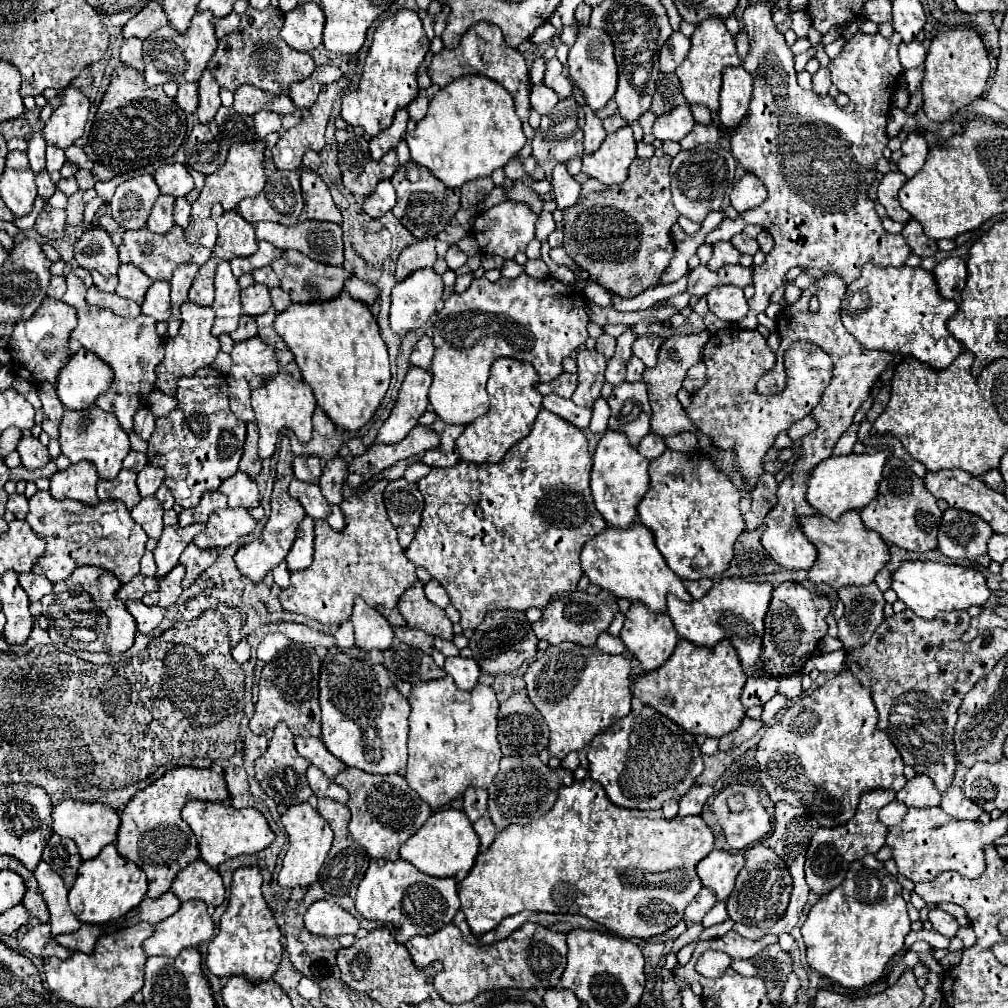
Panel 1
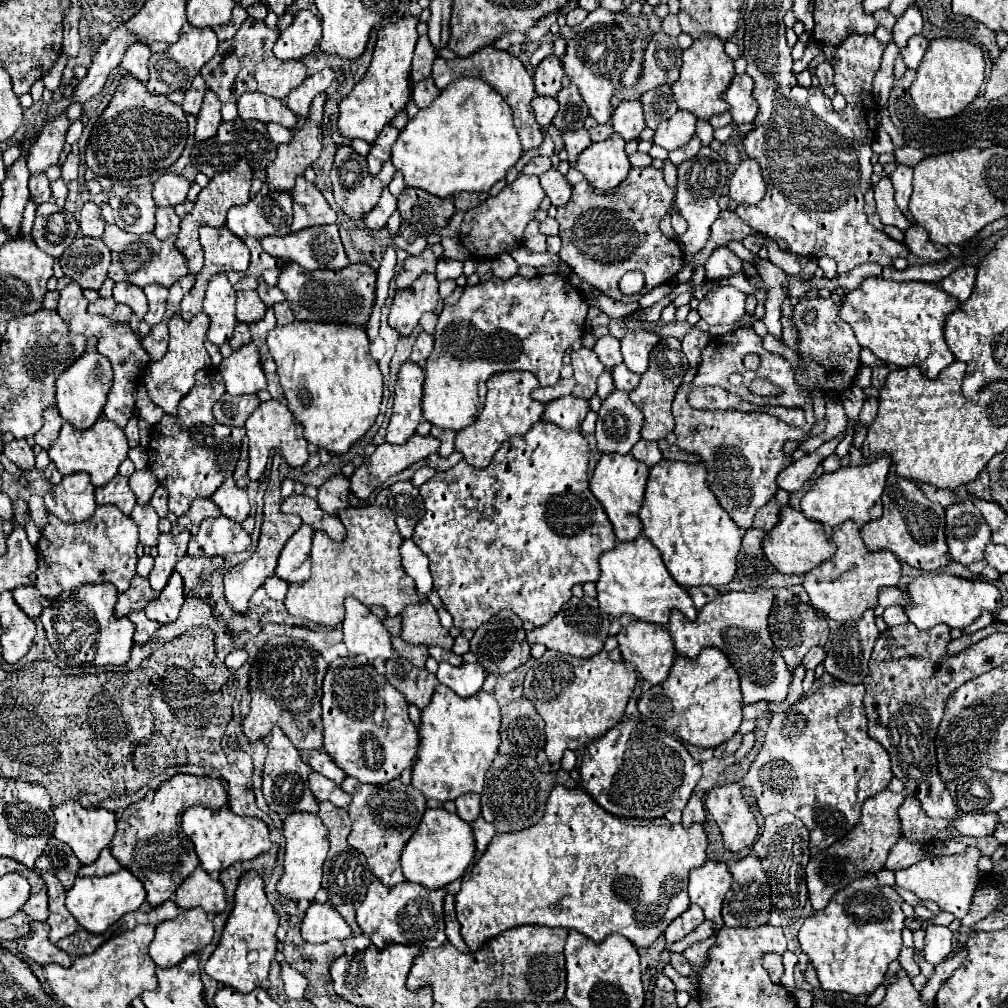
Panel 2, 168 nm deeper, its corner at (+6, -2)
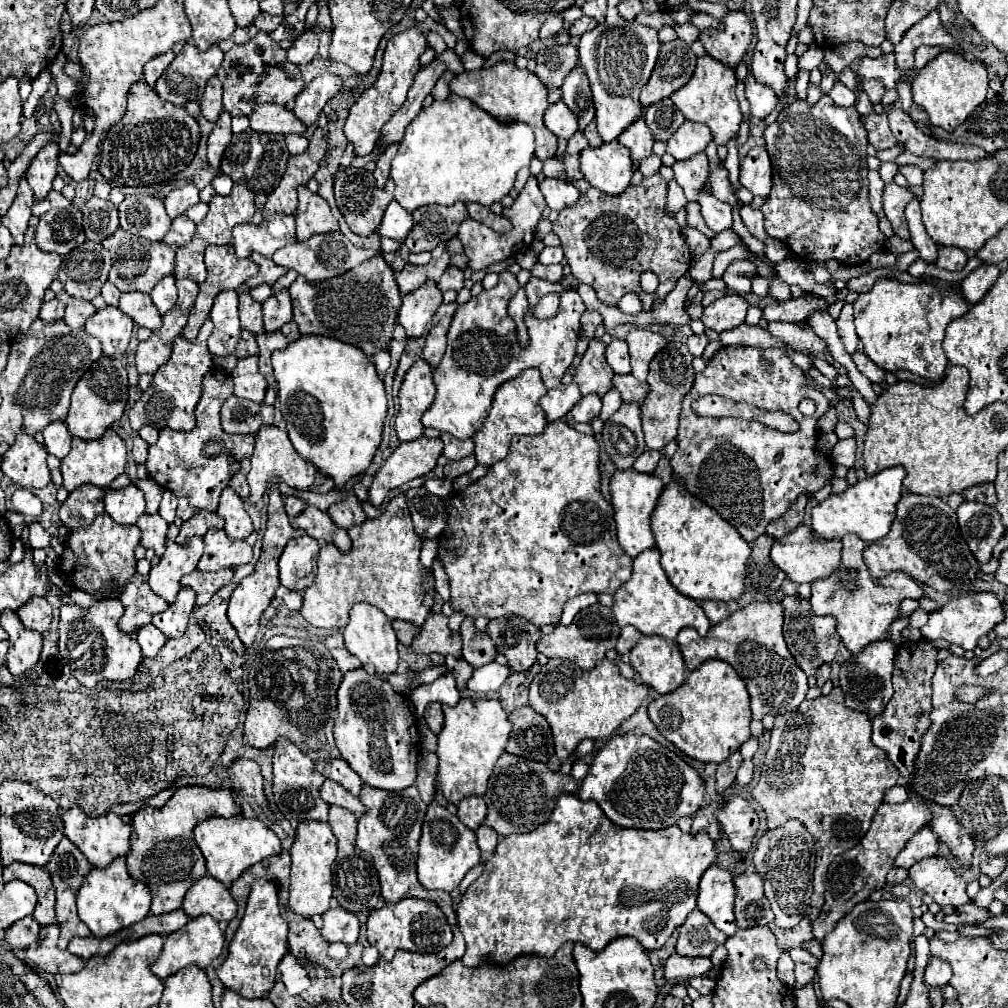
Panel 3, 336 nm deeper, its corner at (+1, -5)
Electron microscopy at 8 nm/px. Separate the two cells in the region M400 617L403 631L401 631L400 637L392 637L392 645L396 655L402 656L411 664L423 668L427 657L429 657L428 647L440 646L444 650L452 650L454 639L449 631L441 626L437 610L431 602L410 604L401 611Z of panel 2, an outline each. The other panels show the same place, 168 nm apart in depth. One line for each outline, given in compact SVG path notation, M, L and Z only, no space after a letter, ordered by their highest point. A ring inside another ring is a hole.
M431 602L410 604L401 611L400 617L403 627L400 634L401 639L410 644L424 644L427 647L440 646L444 650L452 650L454 639L449 634L449 631L441 626L437 610L432 606Z
M392 637L394 653L402 656L411 662L411 664L423 668L429 657L428 647L424 644L410 644L400 637Z

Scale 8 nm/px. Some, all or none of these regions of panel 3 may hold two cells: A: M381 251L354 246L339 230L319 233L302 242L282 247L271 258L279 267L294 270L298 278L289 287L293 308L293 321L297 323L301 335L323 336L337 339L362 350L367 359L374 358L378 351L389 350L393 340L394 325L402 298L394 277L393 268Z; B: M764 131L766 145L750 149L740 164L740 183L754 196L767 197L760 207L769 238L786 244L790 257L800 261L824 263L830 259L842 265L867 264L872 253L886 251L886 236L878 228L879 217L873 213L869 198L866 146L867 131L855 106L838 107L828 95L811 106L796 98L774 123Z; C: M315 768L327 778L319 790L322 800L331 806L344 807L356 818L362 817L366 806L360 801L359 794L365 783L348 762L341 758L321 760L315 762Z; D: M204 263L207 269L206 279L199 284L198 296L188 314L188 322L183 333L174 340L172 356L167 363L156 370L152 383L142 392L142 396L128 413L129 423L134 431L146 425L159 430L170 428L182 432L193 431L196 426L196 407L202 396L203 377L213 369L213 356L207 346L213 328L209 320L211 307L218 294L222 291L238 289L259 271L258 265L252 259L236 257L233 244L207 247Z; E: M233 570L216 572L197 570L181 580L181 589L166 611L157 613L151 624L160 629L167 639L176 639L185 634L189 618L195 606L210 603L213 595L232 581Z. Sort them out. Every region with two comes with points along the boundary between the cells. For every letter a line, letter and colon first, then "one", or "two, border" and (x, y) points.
A: two, border (385, 258), (374, 254), (343, 273), (320, 281), (298, 276)
B: two, border (765, 145), (772, 168), (772, 186), (767, 196)
C: two, border (327, 779), (336, 780), (358, 797)
D: two, border (208, 320), (201, 325), (197, 335), (192, 340), (188, 340), (181, 334)
E: two, border (181, 588), (186, 586), (194, 592), (195, 605)

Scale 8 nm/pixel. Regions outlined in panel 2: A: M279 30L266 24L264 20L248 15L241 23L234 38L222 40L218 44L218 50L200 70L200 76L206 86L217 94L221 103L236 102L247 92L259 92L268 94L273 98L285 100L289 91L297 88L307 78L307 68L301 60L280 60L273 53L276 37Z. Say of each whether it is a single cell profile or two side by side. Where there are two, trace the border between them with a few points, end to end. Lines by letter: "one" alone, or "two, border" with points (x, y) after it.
A: one

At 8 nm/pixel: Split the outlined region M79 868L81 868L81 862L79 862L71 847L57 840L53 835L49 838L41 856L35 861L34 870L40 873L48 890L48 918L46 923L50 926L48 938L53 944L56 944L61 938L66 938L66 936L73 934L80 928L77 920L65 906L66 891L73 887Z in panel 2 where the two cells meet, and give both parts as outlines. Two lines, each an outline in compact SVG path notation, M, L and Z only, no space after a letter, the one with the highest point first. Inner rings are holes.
M53 835L49 838L47 846L34 865L34 870L37 873L45 871L56 876L66 891L73 887L79 868L81 868L81 862L71 847L57 840Z
M41 872L40 876L45 881L48 890L48 918L46 923L50 926L48 938L56 944L61 938L66 938L78 930L77 920L69 913L65 906L66 889L61 881L50 872Z

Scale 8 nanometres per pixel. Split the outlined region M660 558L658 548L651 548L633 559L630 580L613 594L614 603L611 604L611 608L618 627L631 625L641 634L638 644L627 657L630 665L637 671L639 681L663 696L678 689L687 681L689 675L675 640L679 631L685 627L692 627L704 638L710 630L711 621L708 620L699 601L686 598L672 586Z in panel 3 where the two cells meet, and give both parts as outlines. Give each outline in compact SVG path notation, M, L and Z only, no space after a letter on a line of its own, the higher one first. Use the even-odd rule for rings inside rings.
M658 548L646 549L643 553L633 559L633 570L630 580L624 585L620 586L620 589L613 594L614 603L611 604L612 612L615 617L615 622L618 623L618 627L624 627L631 625L636 628L641 635L655 636L666 639L676 639L680 630L685 627L692 627L697 631L702 638L706 637L711 627L711 621L708 620L708 616L702 610L699 601L686 598L685 595L678 592L678 590L672 586L664 568L660 563L661 553Z
M641 635L638 644L630 651L628 662L637 671L639 681L657 691L660 696L672 693L687 681L688 671L676 640Z

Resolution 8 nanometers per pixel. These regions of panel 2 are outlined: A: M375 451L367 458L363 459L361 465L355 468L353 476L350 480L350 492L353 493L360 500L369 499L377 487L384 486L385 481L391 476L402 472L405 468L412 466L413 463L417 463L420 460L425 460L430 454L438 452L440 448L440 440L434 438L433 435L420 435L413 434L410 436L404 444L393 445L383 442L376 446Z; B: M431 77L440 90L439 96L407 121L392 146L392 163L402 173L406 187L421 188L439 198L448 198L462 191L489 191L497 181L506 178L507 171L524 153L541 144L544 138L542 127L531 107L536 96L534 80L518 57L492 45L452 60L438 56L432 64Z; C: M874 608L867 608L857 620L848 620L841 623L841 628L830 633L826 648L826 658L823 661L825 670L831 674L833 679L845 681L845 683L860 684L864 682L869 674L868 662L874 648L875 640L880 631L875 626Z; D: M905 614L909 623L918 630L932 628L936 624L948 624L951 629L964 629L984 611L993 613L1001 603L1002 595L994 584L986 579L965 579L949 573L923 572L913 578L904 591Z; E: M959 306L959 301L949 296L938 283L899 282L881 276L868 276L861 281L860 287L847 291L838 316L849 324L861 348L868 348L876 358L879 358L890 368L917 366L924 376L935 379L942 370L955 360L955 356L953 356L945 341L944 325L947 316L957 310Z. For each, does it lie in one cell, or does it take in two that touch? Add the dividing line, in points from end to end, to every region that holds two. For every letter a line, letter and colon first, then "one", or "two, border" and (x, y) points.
A: one
B: two, border (440, 91), (462, 76), (477, 77), (488, 83), (511, 109), (513, 124), (523, 153)
C: one
D: one
E: one

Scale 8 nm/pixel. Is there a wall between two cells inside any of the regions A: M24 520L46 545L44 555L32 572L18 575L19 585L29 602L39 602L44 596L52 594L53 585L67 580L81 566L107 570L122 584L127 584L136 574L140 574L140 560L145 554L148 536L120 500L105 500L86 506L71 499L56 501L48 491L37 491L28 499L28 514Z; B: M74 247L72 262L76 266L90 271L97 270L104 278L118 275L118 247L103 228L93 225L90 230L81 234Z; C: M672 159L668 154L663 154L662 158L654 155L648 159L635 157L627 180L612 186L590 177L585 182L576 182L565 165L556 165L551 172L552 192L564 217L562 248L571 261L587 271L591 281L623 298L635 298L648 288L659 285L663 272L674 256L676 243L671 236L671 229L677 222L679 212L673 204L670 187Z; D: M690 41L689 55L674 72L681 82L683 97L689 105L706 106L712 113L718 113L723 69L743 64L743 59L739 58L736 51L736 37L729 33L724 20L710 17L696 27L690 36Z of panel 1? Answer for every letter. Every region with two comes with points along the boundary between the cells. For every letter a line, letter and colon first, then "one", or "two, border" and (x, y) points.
A: two, border (32, 572), (43, 575), (54, 584)
B: one
C: two, border (582, 183), (577, 200), (562, 210)
D: one

